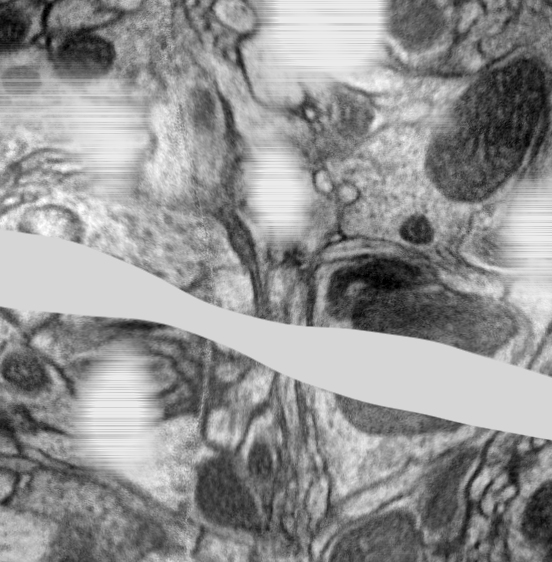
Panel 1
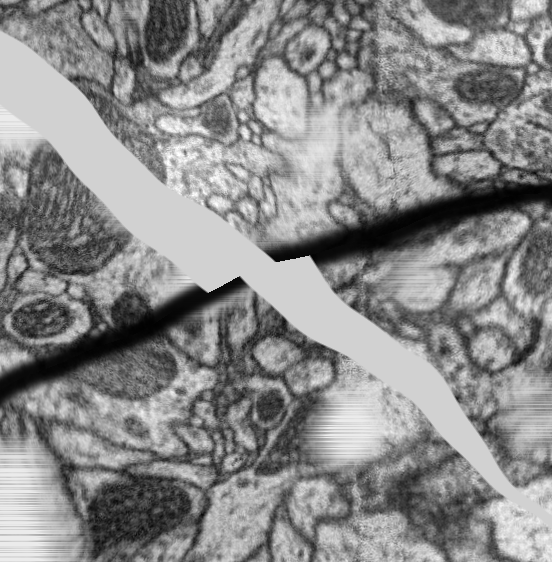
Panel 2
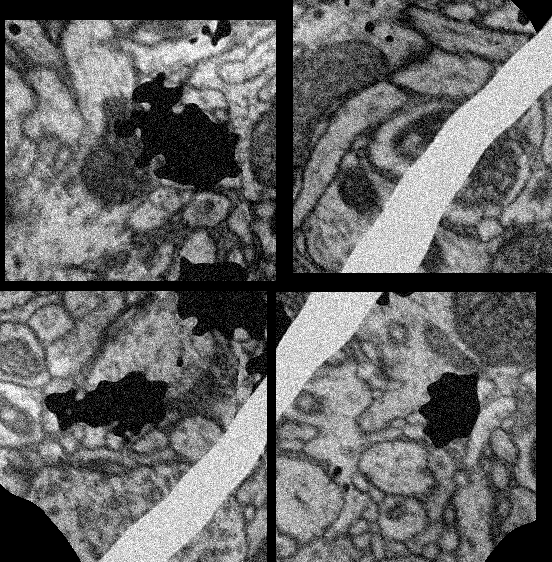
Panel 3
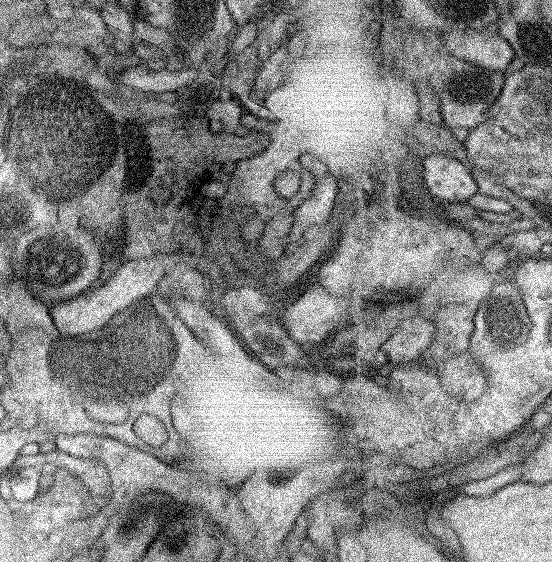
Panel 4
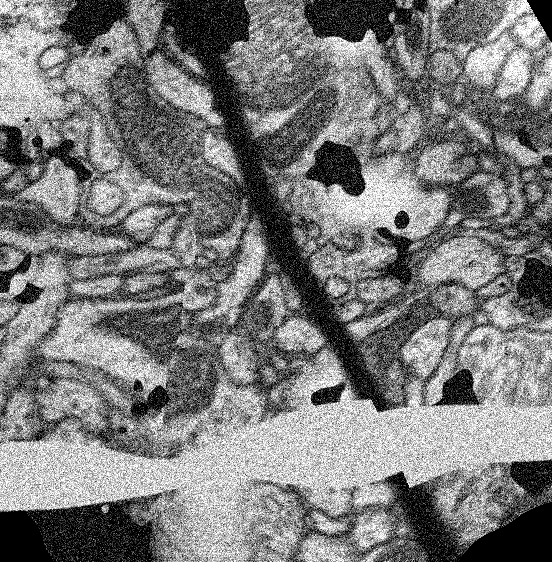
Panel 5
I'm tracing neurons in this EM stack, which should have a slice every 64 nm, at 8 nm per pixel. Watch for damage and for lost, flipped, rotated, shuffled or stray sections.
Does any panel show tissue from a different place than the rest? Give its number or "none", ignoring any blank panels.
none

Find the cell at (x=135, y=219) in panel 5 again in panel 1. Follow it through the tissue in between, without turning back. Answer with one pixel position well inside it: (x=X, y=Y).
(x=317, y=499)

